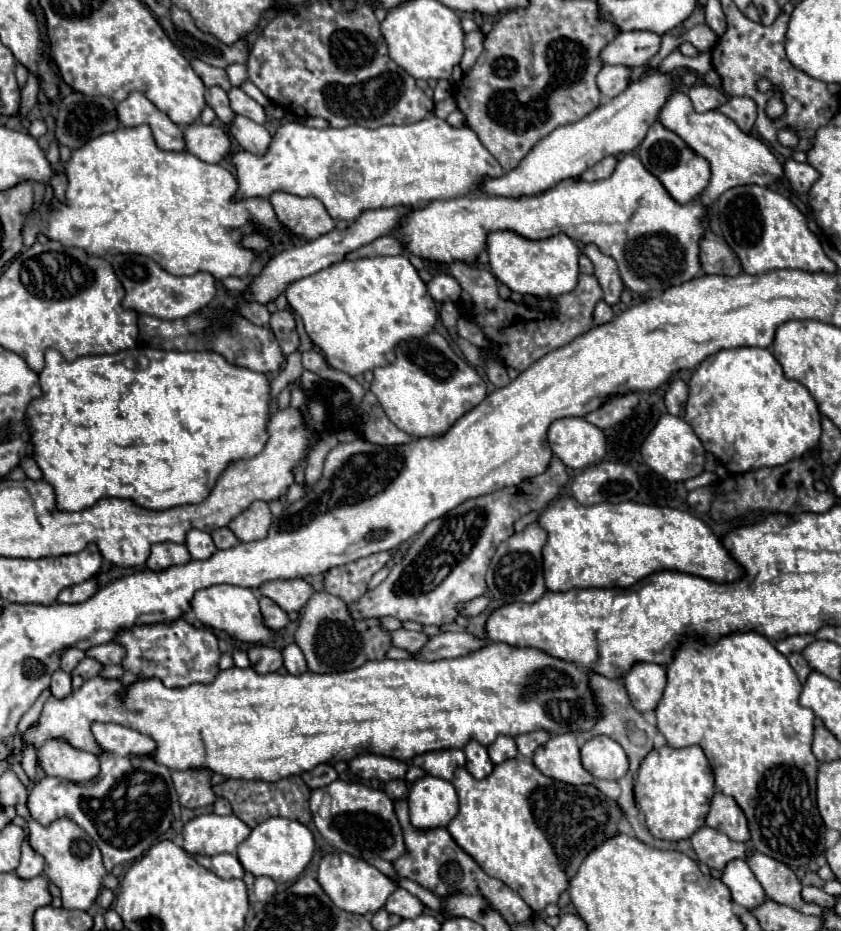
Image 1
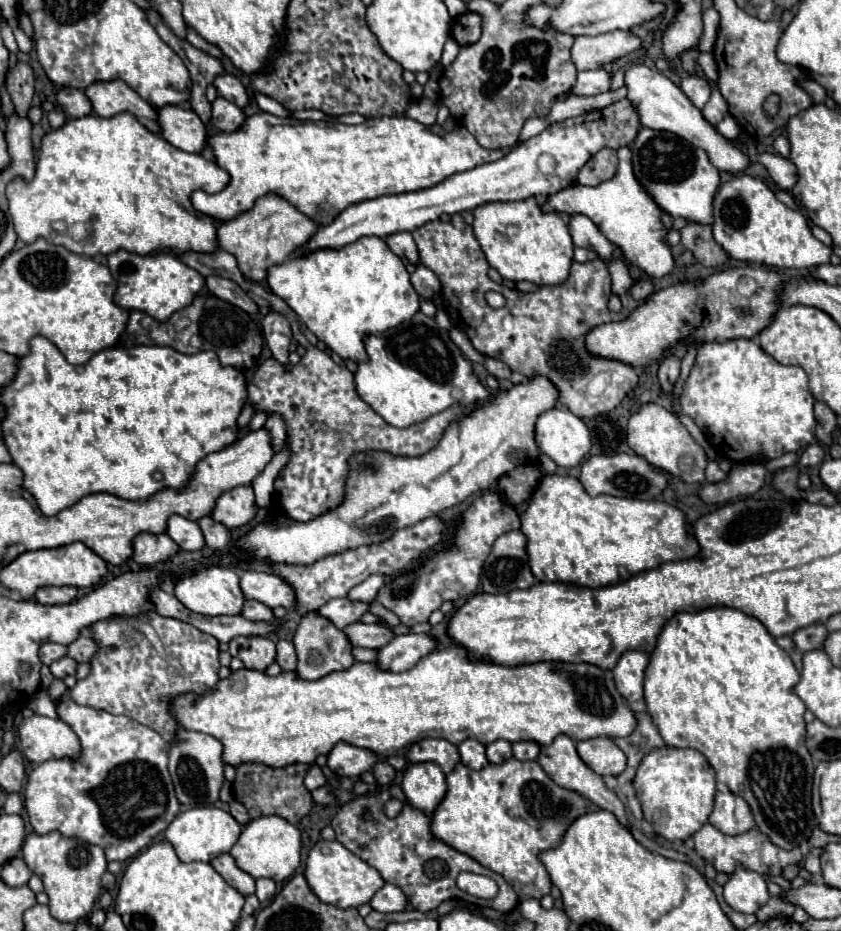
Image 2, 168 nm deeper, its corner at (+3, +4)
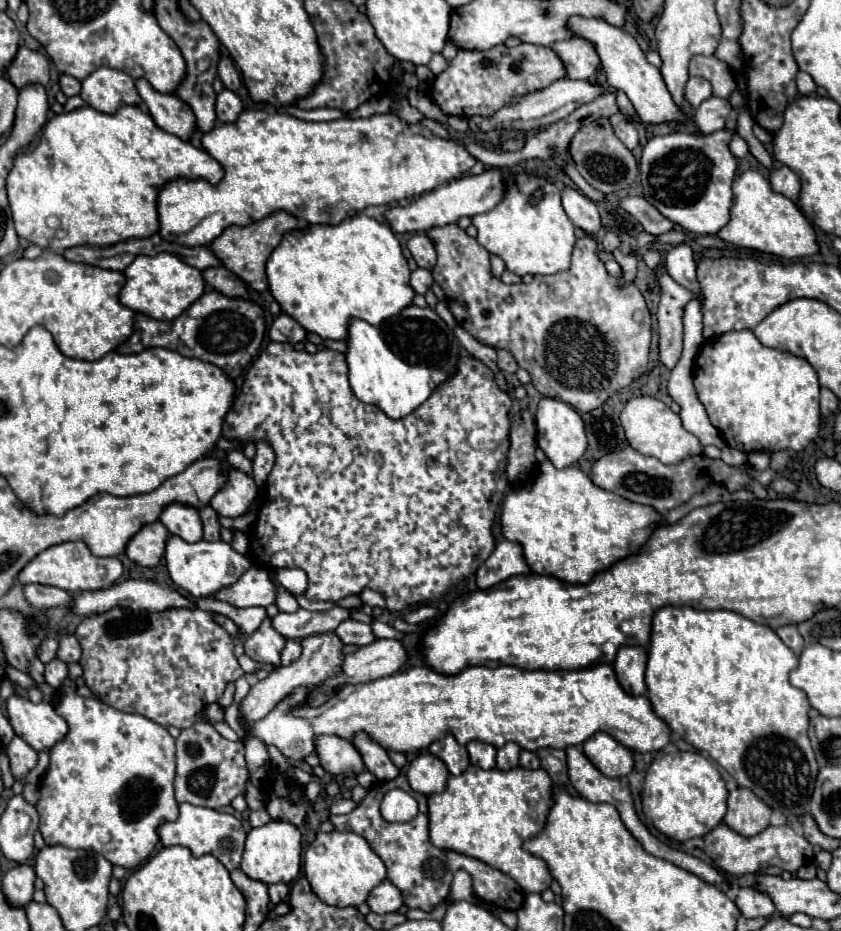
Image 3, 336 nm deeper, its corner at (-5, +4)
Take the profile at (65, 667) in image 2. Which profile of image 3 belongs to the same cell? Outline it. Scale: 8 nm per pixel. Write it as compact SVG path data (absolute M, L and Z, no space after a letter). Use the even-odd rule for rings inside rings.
M53 660L49 664L45 664L45 682L53 688L57 688L63 680L67 678L67 664L61 660Z

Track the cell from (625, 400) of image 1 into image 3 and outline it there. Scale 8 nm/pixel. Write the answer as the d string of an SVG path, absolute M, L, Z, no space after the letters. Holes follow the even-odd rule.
M447 224L447 226L441 226L441 228L431 228L427 232L427 236L433 240L435 244L435 250L437 250L437 266L433 268L433 278L435 282L443 288L445 292L445 298L447 298L447 304L449 304L449 310L453 312L455 320L473 336L477 338L479 342L487 344L487 346L493 346L493 348L505 348L509 350L515 360L519 362L521 368L525 368L529 374L531 374L531 380L533 380L533 386L543 394L543 396L551 396L551 398L559 398L571 406L575 406L577 410L581 412L589 412L593 408L599 408L611 394L615 394L617 390L629 386L635 378L639 378L645 368L647 368L647 356L649 356L649 344L651 344L651 314L649 314L649 308L647 308L647 302L643 298L643 294L639 292L639 288L631 282L631 284L625 284L623 276L611 276L607 270L605 270L605 264L597 258L597 240L595 236L581 236L577 238L575 242L575 248L573 248L573 254L571 254L571 266L569 270L563 270L563 272L557 272L557 274L551 274L551 276L535 276L533 282L529 284L513 284L513 286L507 286L503 284L499 278L493 276L491 272L491 264L489 264L489 252L471 236L465 234L465 230L461 230L457 224ZM505 296L511 296L513 302L507 304L505 302Z

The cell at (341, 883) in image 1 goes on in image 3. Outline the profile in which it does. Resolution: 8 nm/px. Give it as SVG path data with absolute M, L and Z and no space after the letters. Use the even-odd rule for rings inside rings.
M317 832L315 840L305 850L303 862L305 878L313 886L313 892L321 898L321 902L329 906L359 906L367 900L369 892L385 880L385 864L371 850L371 846L353 832Z

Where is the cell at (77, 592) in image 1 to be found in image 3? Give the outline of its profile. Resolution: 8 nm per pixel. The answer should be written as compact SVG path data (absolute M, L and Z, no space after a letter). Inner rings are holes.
M25 584L23 594L25 600L35 608L57 608L57 606L67 606L71 602L69 592L43 584Z

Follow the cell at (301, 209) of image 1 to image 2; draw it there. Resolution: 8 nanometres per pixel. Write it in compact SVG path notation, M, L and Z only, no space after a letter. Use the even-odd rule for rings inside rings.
M265 194L257 198L251 210L239 214L237 218L223 222L217 230L219 248L227 250L237 258L239 270L245 278L253 282L263 282L267 278L267 270L291 258L299 246L303 246L317 232L317 224L301 214L291 202L281 198L279 194Z

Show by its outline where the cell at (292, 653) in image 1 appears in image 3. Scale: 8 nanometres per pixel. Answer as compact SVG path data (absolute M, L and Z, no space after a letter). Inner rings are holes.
M287 640L285 648L281 650L281 666L289 666L301 656L301 644L297 640Z

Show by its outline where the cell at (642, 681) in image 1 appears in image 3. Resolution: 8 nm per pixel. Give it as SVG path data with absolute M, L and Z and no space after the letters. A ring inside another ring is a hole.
M623 646L617 652L613 668L625 692L633 696L641 696L647 692L645 664L647 664L647 652L641 646Z

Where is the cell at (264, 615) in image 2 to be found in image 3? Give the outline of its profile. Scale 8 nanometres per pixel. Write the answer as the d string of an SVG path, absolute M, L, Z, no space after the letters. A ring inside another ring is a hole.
M199 598L197 606L201 610L211 610L215 614L223 614L231 618L239 630L239 640L249 638L259 628L259 624L267 618L265 608L235 608L231 604L225 604L213 598Z

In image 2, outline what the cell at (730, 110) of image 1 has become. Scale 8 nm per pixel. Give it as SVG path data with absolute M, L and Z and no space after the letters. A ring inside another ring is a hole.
M713 88L711 98L709 98L709 102L705 104L705 108L703 108L703 116L705 116L711 124L717 124L717 122L721 122L721 118L723 118L727 112L729 112L729 104L727 104L725 98L721 96L721 92L719 92L717 88Z

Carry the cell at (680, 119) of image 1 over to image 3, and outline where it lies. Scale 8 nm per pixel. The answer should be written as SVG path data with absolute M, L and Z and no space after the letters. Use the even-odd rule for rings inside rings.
M571 16L567 22L569 30L573 30L575 36L593 42L597 56L601 60L601 68L607 76L607 84L613 86L615 90L623 90L629 100L635 106L635 112L639 114L641 122L645 124L663 124L663 122L677 122L683 120L683 110L673 102L663 76L659 72L659 68L651 66L645 60L645 54L641 52L639 44L635 42L635 38L631 34L627 34L623 28L617 26L609 26L605 20L601 18L581 18L581 16Z

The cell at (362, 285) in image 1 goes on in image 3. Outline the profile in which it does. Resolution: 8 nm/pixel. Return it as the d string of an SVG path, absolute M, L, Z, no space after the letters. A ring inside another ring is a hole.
M365 214L345 218L345 222L333 224L307 224L301 230L291 230L283 236L281 244L267 260L267 280L273 298L279 302L285 314L295 318L307 332L315 332L321 338L347 340L349 318L361 318L369 324L381 324L385 318L399 314L411 304L415 292L409 286L409 266L401 252L401 244L395 232Z

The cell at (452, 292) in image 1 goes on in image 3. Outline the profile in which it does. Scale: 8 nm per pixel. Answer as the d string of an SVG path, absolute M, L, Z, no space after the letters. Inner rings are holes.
M417 268L415 272L411 272L409 284L411 284L411 288L413 288L417 294L425 294L425 292L429 290L429 286L433 284L433 276L431 276L429 270Z

